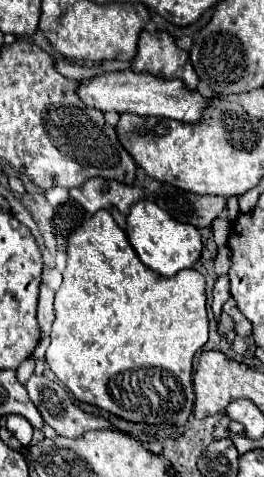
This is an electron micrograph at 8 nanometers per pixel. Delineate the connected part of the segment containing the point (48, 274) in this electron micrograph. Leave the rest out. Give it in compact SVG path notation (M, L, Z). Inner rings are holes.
M44 266L44 270L42 270L42 282L50 288L50 290L58 290L58 286L60 286L60 282L62 282L62 274L56 270L56 268L48 268L48 266Z

